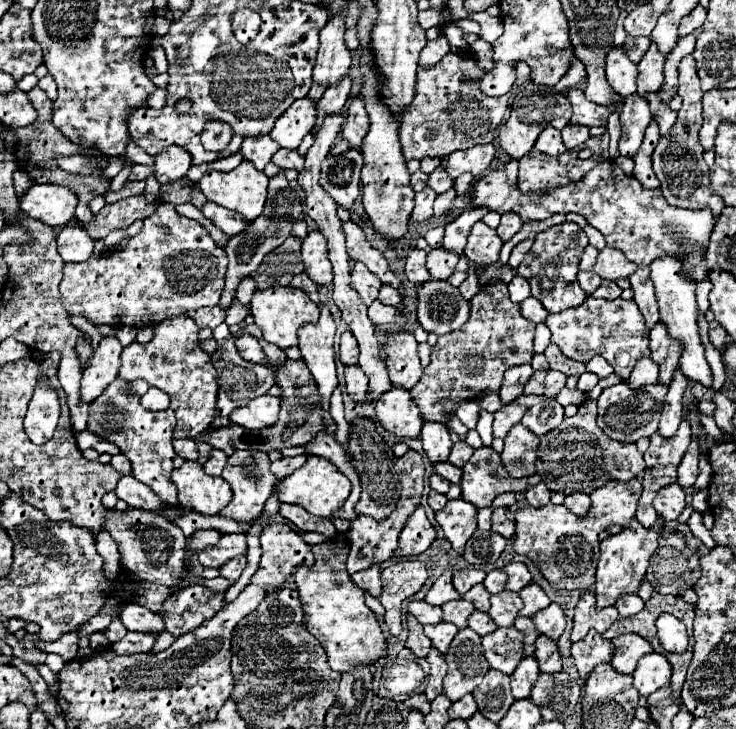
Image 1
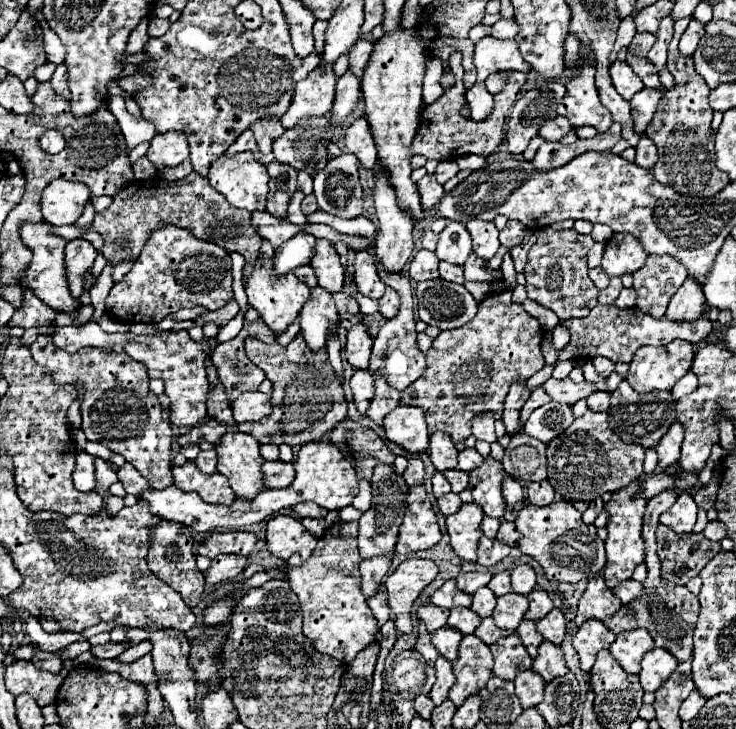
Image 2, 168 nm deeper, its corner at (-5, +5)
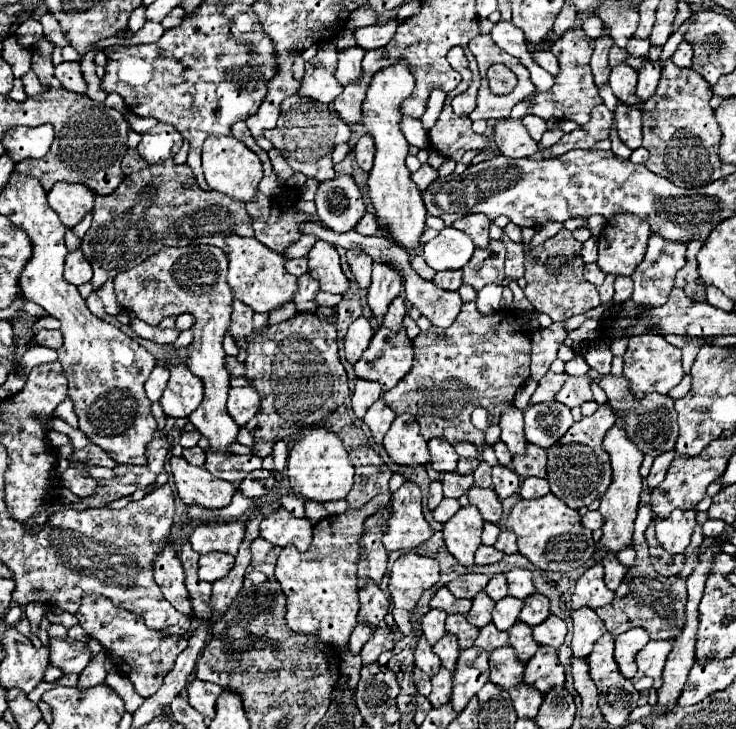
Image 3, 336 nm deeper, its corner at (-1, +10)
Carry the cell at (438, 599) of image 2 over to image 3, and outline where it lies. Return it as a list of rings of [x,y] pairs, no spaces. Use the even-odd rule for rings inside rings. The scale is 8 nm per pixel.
[[[440,587],[436,591],[436,595],[432,597],[432,601],[430,601],[430,607],[438,607],[438,609],[444,609],[448,613],[462,613],[462,615],[466,615],[468,609],[470,609],[470,599],[458,599],[452,593],[448,593],[446,587]]]

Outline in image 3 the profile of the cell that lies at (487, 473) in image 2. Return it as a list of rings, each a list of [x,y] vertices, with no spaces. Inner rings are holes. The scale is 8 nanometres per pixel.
[[[472,485],[472,489],[468,491],[468,497],[470,497],[470,503],[480,509],[484,521],[498,523],[498,519],[502,517],[502,505],[492,487]]]

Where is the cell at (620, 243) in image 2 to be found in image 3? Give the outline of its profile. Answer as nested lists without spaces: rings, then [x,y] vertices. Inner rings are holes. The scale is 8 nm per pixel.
[[[630,213],[616,215],[598,237],[598,267],[612,275],[632,275],[644,259],[650,235],[646,221],[638,221]]]

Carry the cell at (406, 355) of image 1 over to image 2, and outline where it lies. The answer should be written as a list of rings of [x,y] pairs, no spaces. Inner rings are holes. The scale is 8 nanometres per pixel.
[[[374,246],[368,250],[378,266],[378,274],[380,278],[386,282],[386,286],[394,288],[400,298],[402,298],[402,306],[400,306],[400,312],[396,318],[388,320],[376,334],[374,338],[374,348],[372,348],[372,356],[370,356],[370,366],[368,366],[368,372],[378,372],[386,378],[386,382],[396,388],[396,390],[404,390],[408,388],[416,378],[420,378],[424,374],[424,368],[426,368],[426,358],[424,354],[418,350],[416,346],[416,314],[414,314],[414,296],[412,296],[412,286],[410,286],[410,280],[404,276],[404,274],[388,274],[382,270],[382,266],[378,264],[376,260],[376,254],[374,254]]]

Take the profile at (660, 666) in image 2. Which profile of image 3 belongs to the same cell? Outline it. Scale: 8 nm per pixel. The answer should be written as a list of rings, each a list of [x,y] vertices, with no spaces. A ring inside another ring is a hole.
[[[650,641],[642,651],[636,655],[638,663],[638,673],[632,681],[638,681],[640,677],[652,677],[654,679],[654,689],[660,689],[662,685],[662,669],[666,663],[666,657],[672,649],[670,641]]]

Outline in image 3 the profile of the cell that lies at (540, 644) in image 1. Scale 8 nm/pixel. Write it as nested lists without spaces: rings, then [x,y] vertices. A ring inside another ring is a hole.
[[[540,645],[536,655],[526,661],[526,673],[524,673],[524,683],[534,685],[540,693],[546,693],[548,689],[556,685],[564,685],[564,665],[558,661],[556,649],[548,645]]]

